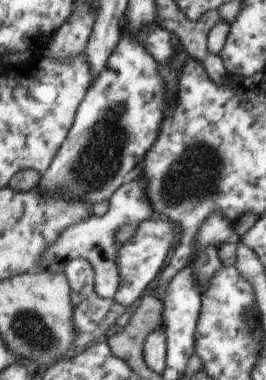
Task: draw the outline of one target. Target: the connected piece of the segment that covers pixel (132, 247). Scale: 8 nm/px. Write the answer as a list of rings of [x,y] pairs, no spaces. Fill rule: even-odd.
[[[145,219],[138,224],[133,238],[119,247],[116,263],[120,274],[120,287],[114,299],[128,309],[139,302],[139,296],[143,294],[152,280],[155,280],[159,272],[163,270],[167,262],[167,254],[171,252],[171,246],[176,244],[173,226],[166,219]]]

